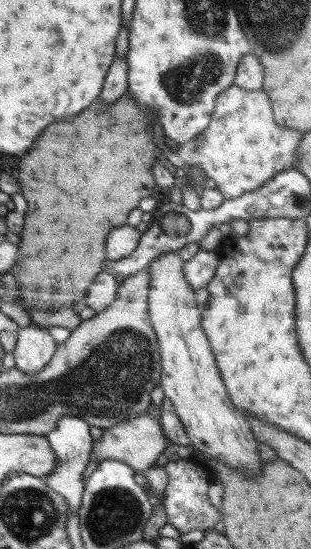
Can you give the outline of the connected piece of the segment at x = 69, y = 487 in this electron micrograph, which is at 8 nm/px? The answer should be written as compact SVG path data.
M65 416L56 424L56 428L45 436L56 452L56 468L53 468L53 471L45 477L47 484L66 501L69 511L79 512L85 487L83 473L89 463L89 455L92 455L93 439L89 433L89 424L84 419Z

